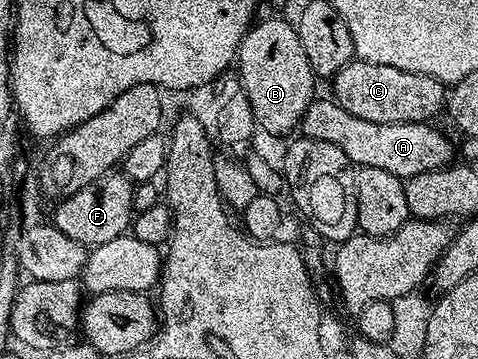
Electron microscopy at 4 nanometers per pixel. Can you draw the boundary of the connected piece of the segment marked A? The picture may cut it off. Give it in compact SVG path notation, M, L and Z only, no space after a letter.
M320 95L310 103L310 107L306 107L306 115L302 115L298 129L310 139L334 143L334 147L343 151L352 160L352 164L360 169L382 167L382 171L390 171L390 175L407 179L426 171L446 169L453 164L452 141L434 126L435 124L423 121L370 123L370 119L358 119L358 115L350 115L350 111L346 111L346 107L342 107L334 99L328 98L327 101Z

